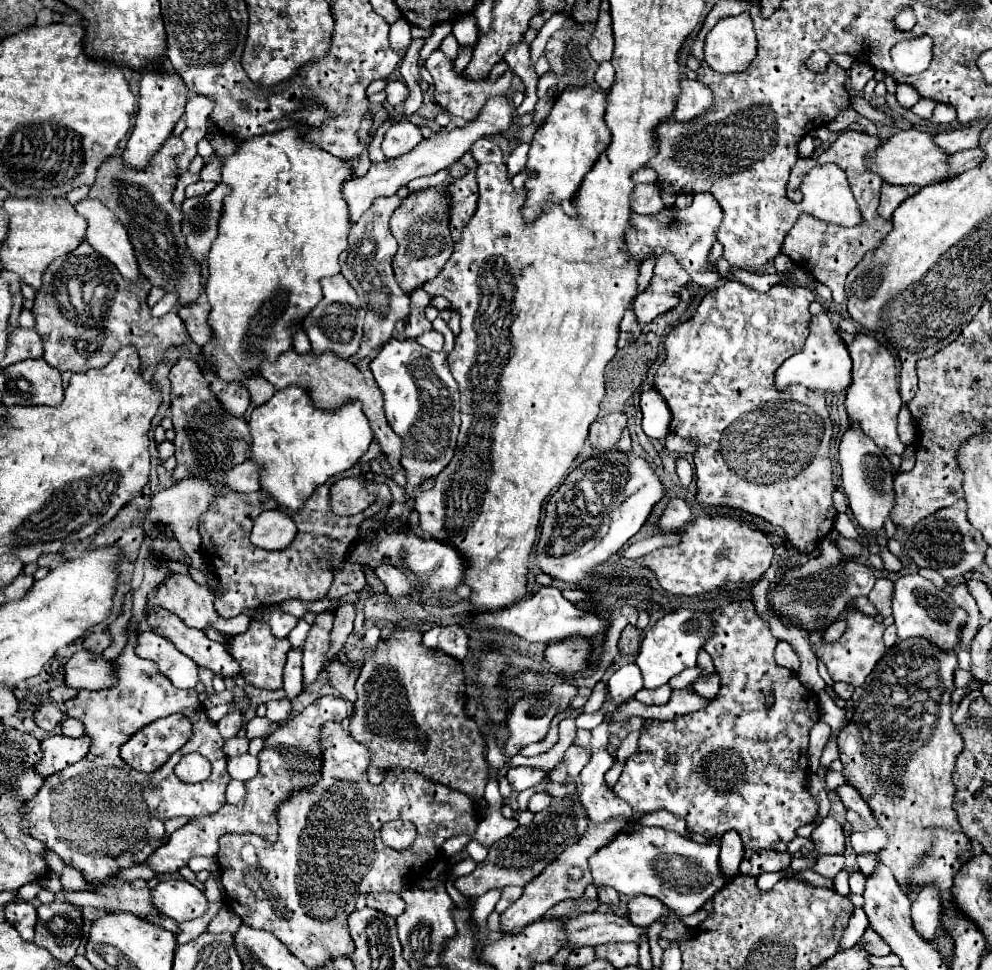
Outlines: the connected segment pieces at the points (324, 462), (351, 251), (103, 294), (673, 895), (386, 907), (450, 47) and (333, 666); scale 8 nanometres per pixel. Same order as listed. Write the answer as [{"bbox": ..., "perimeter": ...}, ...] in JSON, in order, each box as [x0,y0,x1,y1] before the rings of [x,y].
[{"bbox":[247,385,373,511],"perimeter":[[[289,385],[277,391],[267,403],[255,407],[249,419],[249,431],[251,445],[247,459],[259,465],[261,489],[291,511],[299,511],[329,477],[355,467],[373,439],[359,401],[343,405],[341,411],[323,413],[299,385]]]},{"bbox":[339,195,409,363],"perimeter":[[[399,195],[379,197],[379,201],[375,201],[375,205],[371,205],[371,209],[351,227],[349,245],[339,257],[341,275],[357,291],[359,301],[365,311],[365,333],[363,333],[359,351],[351,357],[353,363],[359,363],[373,351],[381,349],[381,345],[393,337],[395,323],[409,315],[409,295],[405,295],[399,289],[399,285],[393,277],[393,269],[391,269],[391,261],[397,251],[397,241],[389,231],[389,219],[391,219],[391,213],[403,201],[405,199]]]},{"bbox":[33,241,189,373],"perimeter":[[[83,241],[75,251],[59,257],[53,265],[49,265],[47,273],[43,275],[43,287],[37,291],[33,315],[37,321],[35,331],[41,335],[43,347],[45,347],[43,359],[55,365],[59,371],[85,373],[89,369],[107,365],[119,349],[131,345],[139,353],[141,371],[143,373],[153,371],[163,361],[163,355],[171,347],[181,347],[189,335],[177,311],[169,311],[159,319],[151,317],[147,307],[149,289],[151,289],[151,283],[147,279],[139,281],[139,285],[131,285],[127,279],[121,277],[115,265],[107,261],[107,257],[101,257],[87,241]]]},{"bbox":[589,829,727,915],"perimeter":[[[635,829],[629,833],[617,833],[611,843],[607,843],[603,849],[597,849],[595,855],[589,857],[589,869],[593,875],[593,885],[601,887],[613,887],[621,895],[649,895],[663,901],[667,907],[675,909],[679,915],[693,915],[697,909],[703,907],[703,903],[713,897],[723,885],[727,883],[725,877],[719,871],[717,865],[719,845],[701,845],[687,837],[681,837],[679,833],[665,831],[665,829]]]},{"bbox":[367,893,405,917],"perimeter":[[[369,893],[367,905],[373,909],[379,909],[391,917],[399,917],[405,911],[405,901],[395,893]]]},{"bbox":[439,35,459,61],"perimeter":[[[447,35],[439,47],[443,53],[447,53],[447,57],[451,57],[451,61],[457,59],[457,51],[459,51],[459,43],[455,39],[455,35]]]},{"bbox":[327,663,357,703],"perimeter":[[[329,663],[327,671],[331,673],[329,683],[341,693],[341,697],[355,703],[357,701],[357,691],[355,691],[357,669],[351,669],[349,665],[341,665],[341,663]]]}]

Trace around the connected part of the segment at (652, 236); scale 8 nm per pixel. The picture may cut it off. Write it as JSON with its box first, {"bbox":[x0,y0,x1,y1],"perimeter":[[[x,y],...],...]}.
{"bbox":[627,193,723,289],"perimeter":[[[695,193],[693,205],[687,209],[665,207],[657,215],[635,213],[635,225],[631,225],[631,229],[627,231],[627,249],[631,249],[631,253],[635,253],[635,257],[639,259],[645,259],[649,251],[653,251],[655,255],[661,255],[663,251],[671,251],[677,257],[677,261],[685,267],[685,271],[691,275],[691,281],[695,285],[713,289],[721,285],[723,277],[719,275],[715,265],[709,265],[707,257],[713,247],[713,237],[719,229],[721,217],[723,217],[721,207],[711,193]]]}

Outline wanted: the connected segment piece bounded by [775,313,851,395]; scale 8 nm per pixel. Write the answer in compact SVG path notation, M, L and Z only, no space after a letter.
M821 313L813 317L811 321L811 333L805 341L805 347L801 353L789 357L775 373L775 385L779 391L785 391L791 385L803 385L807 389L827 389L833 393L841 393L851 385L851 357L847 353L845 341L839 337L837 327L831 323L831 319Z

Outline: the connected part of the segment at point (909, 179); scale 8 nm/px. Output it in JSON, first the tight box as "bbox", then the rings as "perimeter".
{"bbox":[871,129,951,185],"perimeter":[[[905,129],[889,137],[883,145],[877,147],[877,151],[871,155],[871,171],[879,173],[883,181],[891,185],[933,185],[949,179],[951,169],[949,169],[949,153],[945,153],[937,143],[935,135],[919,129]]]}

